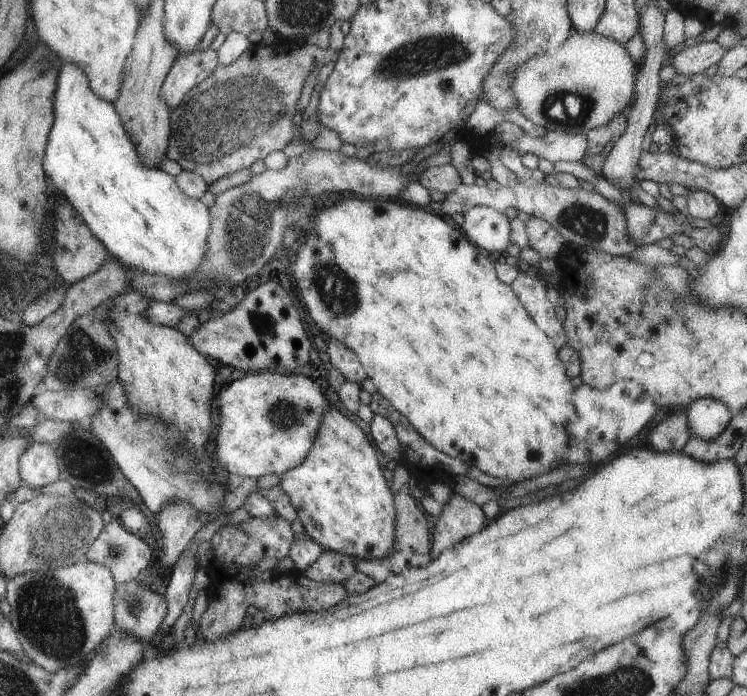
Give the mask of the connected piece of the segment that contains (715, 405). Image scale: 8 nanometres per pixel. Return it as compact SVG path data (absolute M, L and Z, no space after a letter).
M699 397L687 408L688 438L715 439L731 419L731 410L721 401Z

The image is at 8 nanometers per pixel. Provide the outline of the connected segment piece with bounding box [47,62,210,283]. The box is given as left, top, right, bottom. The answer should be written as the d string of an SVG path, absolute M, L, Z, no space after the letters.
M63 63L60 65L58 75L59 96L55 96L55 128L51 128L51 140L47 142L47 176L55 184L64 200L79 213L82 221L90 228L96 237L104 244L109 257L116 259L135 273L145 273L148 275L161 275L171 277L177 283L189 279L199 268L204 260L204 255L208 250L207 238L210 232L210 211L199 199L189 198L177 185L174 176L164 173L160 168L146 167L138 156L135 144L130 140L124 128L121 117L118 115L114 105L99 98L90 88L89 81L84 72L75 64Z

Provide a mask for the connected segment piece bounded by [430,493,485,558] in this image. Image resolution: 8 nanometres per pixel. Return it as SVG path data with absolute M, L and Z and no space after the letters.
M453 493L449 497L434 522L431 558L439 556L466 536L482 530L485 516L479 507L458 493Z

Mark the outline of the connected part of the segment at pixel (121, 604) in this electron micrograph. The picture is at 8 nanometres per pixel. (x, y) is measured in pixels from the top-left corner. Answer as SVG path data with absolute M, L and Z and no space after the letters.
M137 580L115 583L113 601L117 605L115 617L119 629L131 630L131 634L147 646L151 636L155 634L161 618L166 616L166 597L142 587Z

